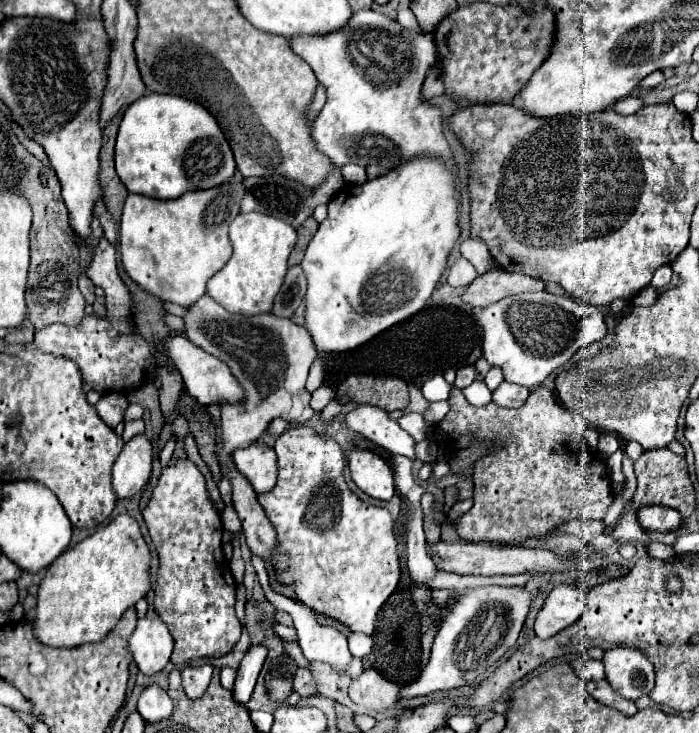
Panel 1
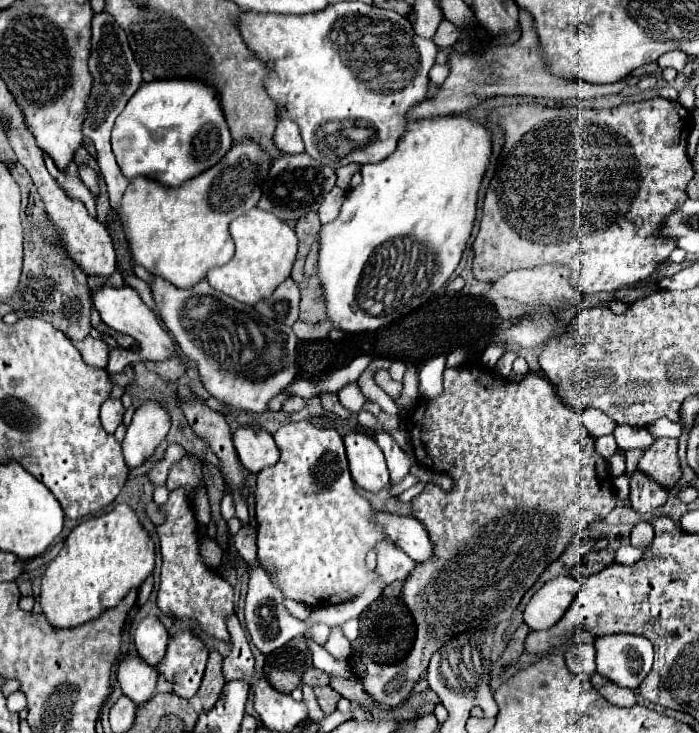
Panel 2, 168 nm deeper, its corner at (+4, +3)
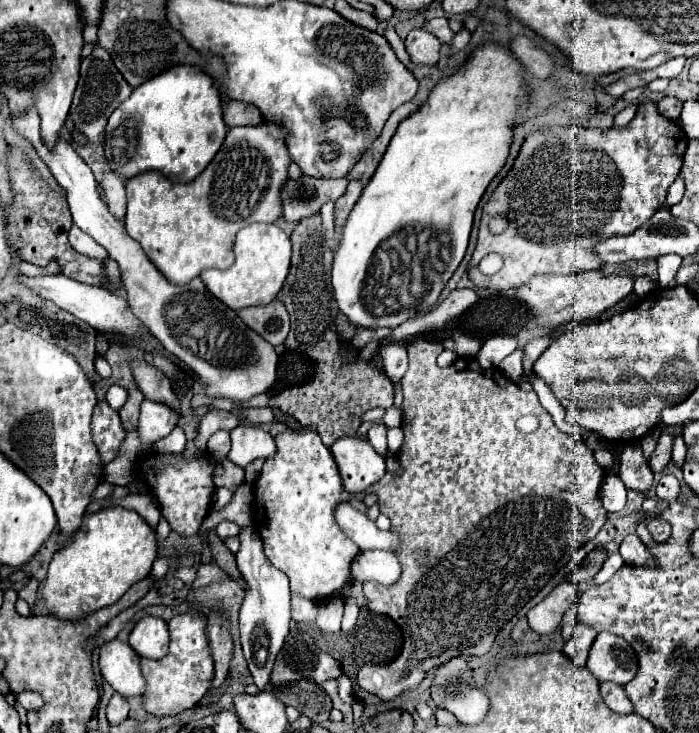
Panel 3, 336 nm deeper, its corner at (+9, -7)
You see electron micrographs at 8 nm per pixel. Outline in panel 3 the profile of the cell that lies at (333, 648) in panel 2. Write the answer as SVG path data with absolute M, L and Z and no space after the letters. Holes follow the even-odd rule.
M331 596L327 600L319 602L319 614L317 614L317 626L321 632L339 632L341 630L341 616L343 616L343 600L337 596Z

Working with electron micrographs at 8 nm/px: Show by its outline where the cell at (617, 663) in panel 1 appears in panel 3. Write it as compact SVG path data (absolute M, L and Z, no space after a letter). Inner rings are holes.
M599 632L591 646L587 668L599 682L609 680L625 686L637 674L637 656L623 638Z

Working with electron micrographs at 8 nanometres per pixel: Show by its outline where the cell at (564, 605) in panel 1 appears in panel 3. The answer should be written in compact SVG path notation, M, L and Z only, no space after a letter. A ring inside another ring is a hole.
M563 580L557 588L551 590L551 594L545 600L541 600L535 608L529 610L527 614L529 626L537 634L551 634L559 626L563 612L575 602L575 596L577 596L577 584Z

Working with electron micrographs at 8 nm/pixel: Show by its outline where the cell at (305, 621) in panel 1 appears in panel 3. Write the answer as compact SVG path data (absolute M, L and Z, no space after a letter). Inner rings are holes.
M291 594L291 616L293 616L293 620L301 620L301 622L315 620L317 604L311 600L303 600L303 596Z

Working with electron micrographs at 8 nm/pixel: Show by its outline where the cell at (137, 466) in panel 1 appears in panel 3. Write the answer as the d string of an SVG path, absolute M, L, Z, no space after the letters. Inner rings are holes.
M143 400L141 404L141 416L139 416L139 436L143 442L147 442L139 454L145 454L151 450L151 442L161 440L167 436L179 420L179 412L171 412L167 404L155 404L153 400Z

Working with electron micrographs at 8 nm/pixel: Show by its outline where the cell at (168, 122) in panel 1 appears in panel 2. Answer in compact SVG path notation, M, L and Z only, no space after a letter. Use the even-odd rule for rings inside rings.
M194 80L144 82L128 100L112 130L112 150L122 174L128 180L144 176L170 188L216 166L230 148L232 136L218 94Z

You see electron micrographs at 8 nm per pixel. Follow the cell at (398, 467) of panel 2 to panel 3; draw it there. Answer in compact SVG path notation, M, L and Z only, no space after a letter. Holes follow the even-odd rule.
M373 424L371 428L369 428L369 444L379 452L379 454L383 454L385 456L385 452L387 452L387 428L383 426L383 424Z

